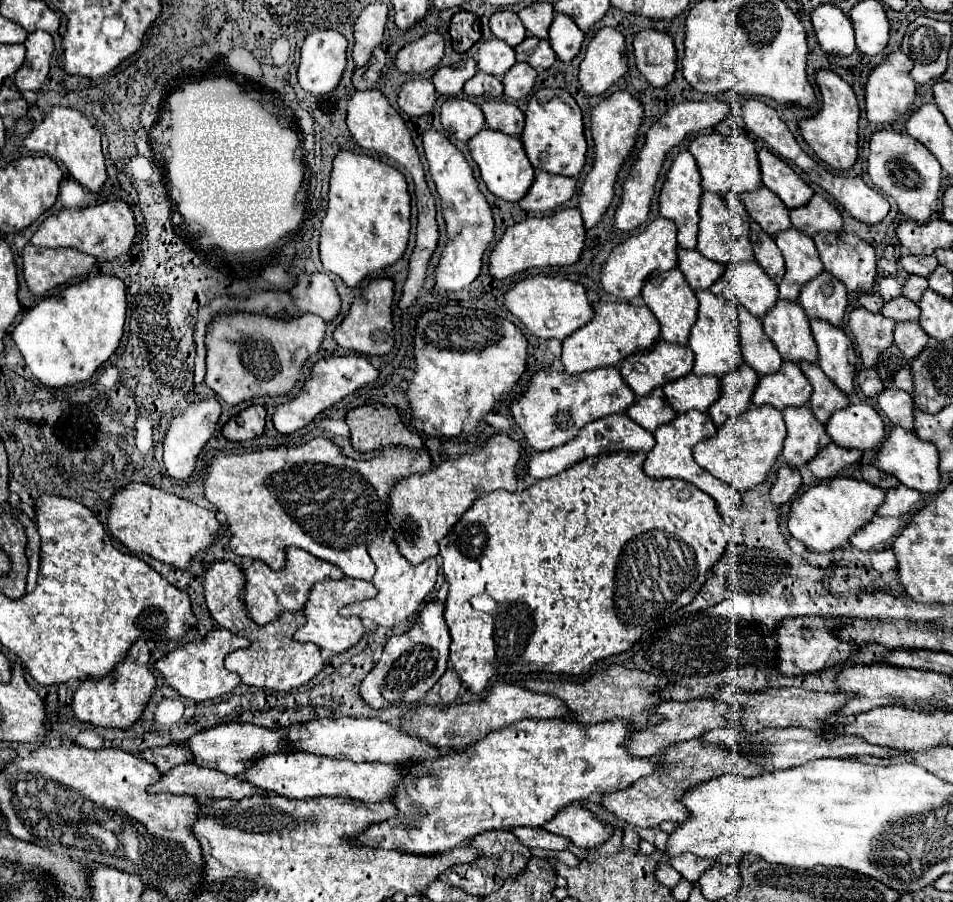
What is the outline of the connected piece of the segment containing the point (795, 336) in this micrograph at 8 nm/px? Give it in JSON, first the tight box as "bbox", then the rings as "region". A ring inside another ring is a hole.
{"bbox":[763,298,817,362],"region":[[[779,298],[771,314],[765,316],[763,330],[783,360],[817,362],[817,344],[809,328],[809,318],[805,318],[805,310],[797,302],[781,302]]]}

